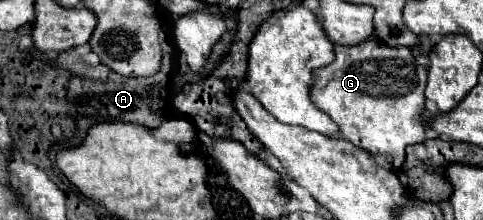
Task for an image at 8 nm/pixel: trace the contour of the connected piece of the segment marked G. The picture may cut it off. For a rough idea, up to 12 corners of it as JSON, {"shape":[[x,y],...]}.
{"shape":[[335,46],[311,100],[391,172],[427,138],[409,48]]}

